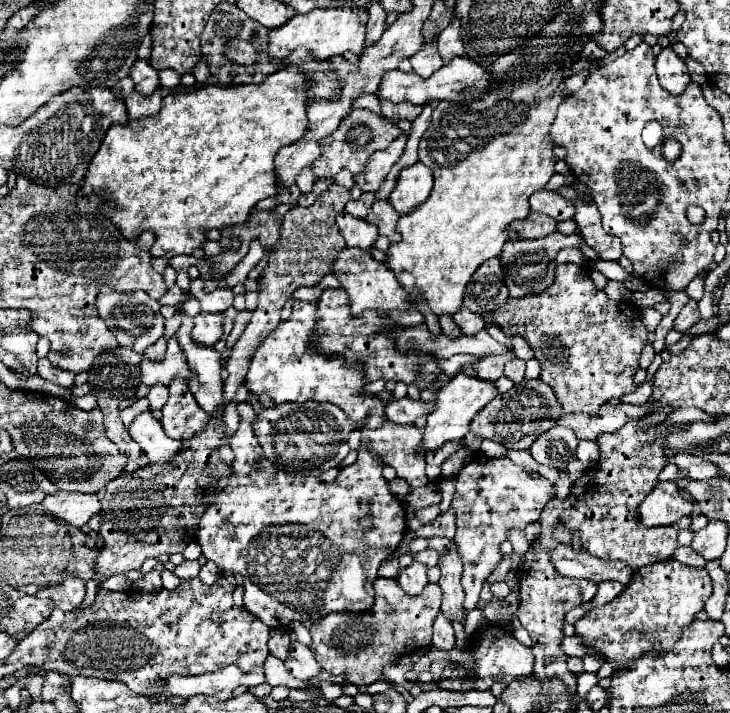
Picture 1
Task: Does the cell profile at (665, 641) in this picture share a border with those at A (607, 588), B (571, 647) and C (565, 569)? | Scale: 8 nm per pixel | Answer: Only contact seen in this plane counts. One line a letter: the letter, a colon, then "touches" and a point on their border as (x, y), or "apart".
A: touches (608, 601)
B: touches (582, 642)
C: touches (631, 579)

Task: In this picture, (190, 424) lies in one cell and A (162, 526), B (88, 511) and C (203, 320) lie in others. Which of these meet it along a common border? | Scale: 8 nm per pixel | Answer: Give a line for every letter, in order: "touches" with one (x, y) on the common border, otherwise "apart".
A: touches (199, 430)
B: apart
C: apart

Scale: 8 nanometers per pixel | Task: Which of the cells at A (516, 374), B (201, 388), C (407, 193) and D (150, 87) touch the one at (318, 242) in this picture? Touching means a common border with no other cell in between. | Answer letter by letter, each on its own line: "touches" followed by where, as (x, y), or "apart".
A: apart
B: touches (222, 395)
C: apart
D: apart

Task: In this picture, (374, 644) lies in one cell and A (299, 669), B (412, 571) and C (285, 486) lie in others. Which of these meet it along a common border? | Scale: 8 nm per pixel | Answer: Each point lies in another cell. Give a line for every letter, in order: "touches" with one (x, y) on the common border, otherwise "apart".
A: touches (315, 657)
B: touches (407, 594)
C: touches (351, 612)

